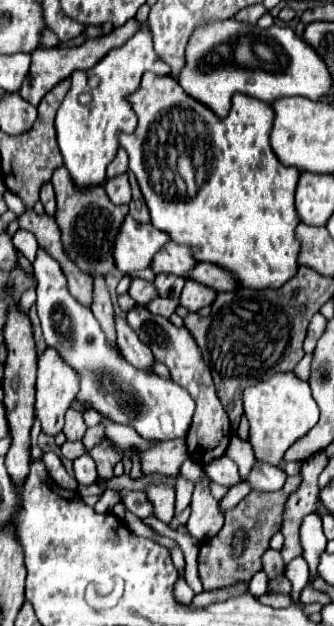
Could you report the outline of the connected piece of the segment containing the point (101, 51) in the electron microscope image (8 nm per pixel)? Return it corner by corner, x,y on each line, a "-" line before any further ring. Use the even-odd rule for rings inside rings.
132,19
130,23
114,29
112,33
104,35
104,37
98,37
98,39
88,39
84,45
80,47
58,47
58,49
40,49
40,51
34,51
32,53
32,65
30,65
30,71
20,87
20,95
22,99
26,99
30,105
38,107
38,103
42,101
42,97
52,89
56,87
62,79
68,79
74,71
86,71
90,67
94,67
94,63
98,63
110,49
122,45
122,41
126,41
126,37
134,35
134,31
140,29
140,23
136,19

